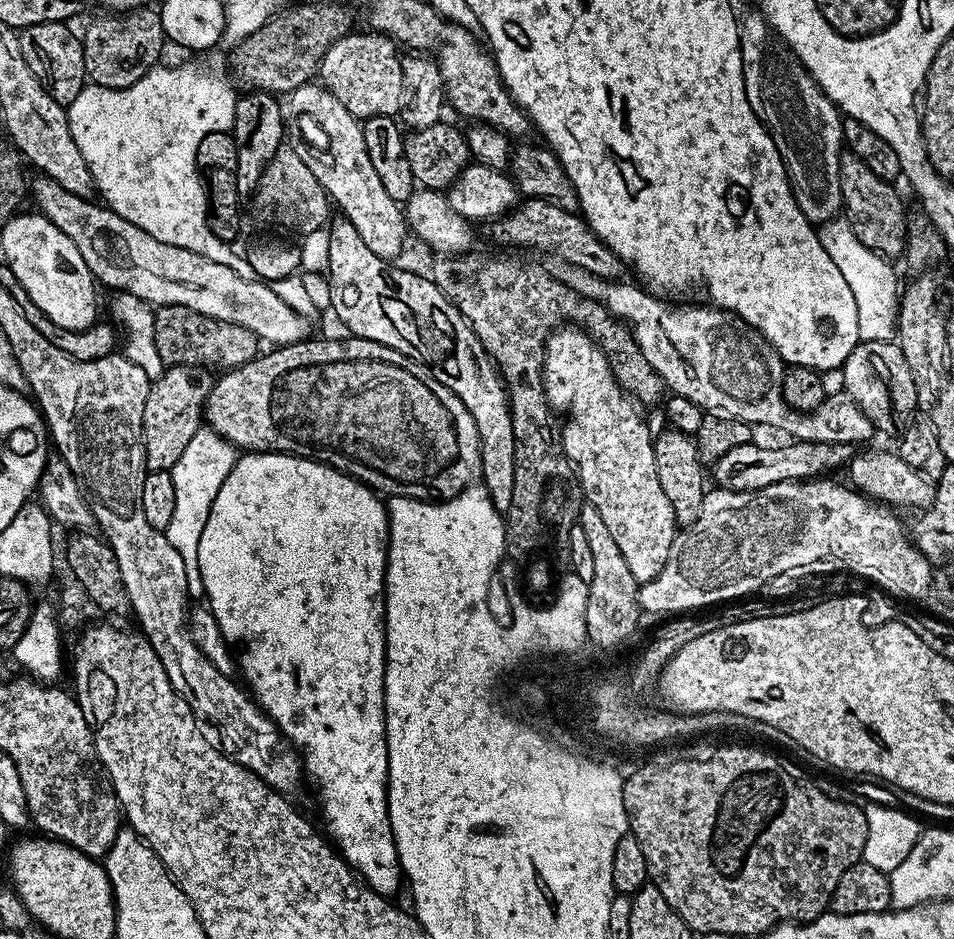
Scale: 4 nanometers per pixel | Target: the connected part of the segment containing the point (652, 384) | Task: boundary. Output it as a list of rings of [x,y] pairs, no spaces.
[[[437,255],[437,260],[432,264],[430,278],[472,327],[478,342],[482,342],[482,346],[487,350],[489,358],[496,361],[500,377],[504,380],[504,387],[508,389],[508,405],[514,428],[514,494],[510,510],[506,514],[506,527],[512,531],[511,538],[506,541],[506,552],[509,557],[515,558],[518,552],[528,552],[528,548],[540,548],[540,544],[556,544],[560,536],[568,536],[572,525],[577,523],[582,507],[582,493],[577,483],[576,470],[564,457],[554,424],[552,428],[554,413],[548,407],[548,400],[544,396],[544,344],[548,340],[549,331],[561,322],[582,322],[589,333],[598,337],[598,343],[604,349],[604,355],[608,357],[608,367],[616,375],[616,381],[641,405],[654,403],[660,395],[663,397],[666,385],[652,369],[650,362],[646,362],[631,331],[618,322],[603,304],[596,300],[585,300],[577,292],[567,288],[561,280],[556,279],[551,271],[543,272],[536,264],[523,264],[520,260],[507,260],[504,256],[472,255]]]

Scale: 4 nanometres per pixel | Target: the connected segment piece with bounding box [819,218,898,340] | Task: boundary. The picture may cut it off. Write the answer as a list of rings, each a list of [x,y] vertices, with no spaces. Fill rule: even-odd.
[[[843,218],[829,220],[819,229],[822,246],[830,254],[834,266],[842,270],[842,278],[850,282],[854,302],[858,306],[858,334],[861,340],[892,340],[897,331],[898,288],[896,272],[889,261],[878,252],[871,252],[850,230],[848,221]]]

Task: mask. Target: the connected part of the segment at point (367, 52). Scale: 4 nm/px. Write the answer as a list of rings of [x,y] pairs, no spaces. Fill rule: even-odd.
[[[353,30],[347,36],[338,38],[320,63],[319,83],[327,88],[350,114],[363,122],[372,116],[395,117],[400,111],[404,75],[400,65],[401,57],[396,56],[398,45],[395,40],[375,30]]]

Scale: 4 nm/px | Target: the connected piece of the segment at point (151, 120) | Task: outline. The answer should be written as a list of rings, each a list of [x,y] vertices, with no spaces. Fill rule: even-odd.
[[[196,64],[164,67],[152,68],[129,88],[86,86],[66,108],[70,134],[74,136],[82,158],[86,158],[98,196],[100,192],[99,199],[113,212],[126,218],[126,222],[134,222],[134,226],[146,230],[146,234],[150,234],[150,238],[158,238],[158,242],[182,246],[182,250],[194,250],[194,254],[202,254],[202,258],[210,258],[210,262],[236,268],[238,262],[232,253],[233,245],[227,240],[219,240],[208,225],[208,193],[196,168],[196,155],[198,142],[202,142],[206,134],[231,133],[237,91],[235,93],[233,85],[227,79],[224,81],[218,73],[199,68]]]

